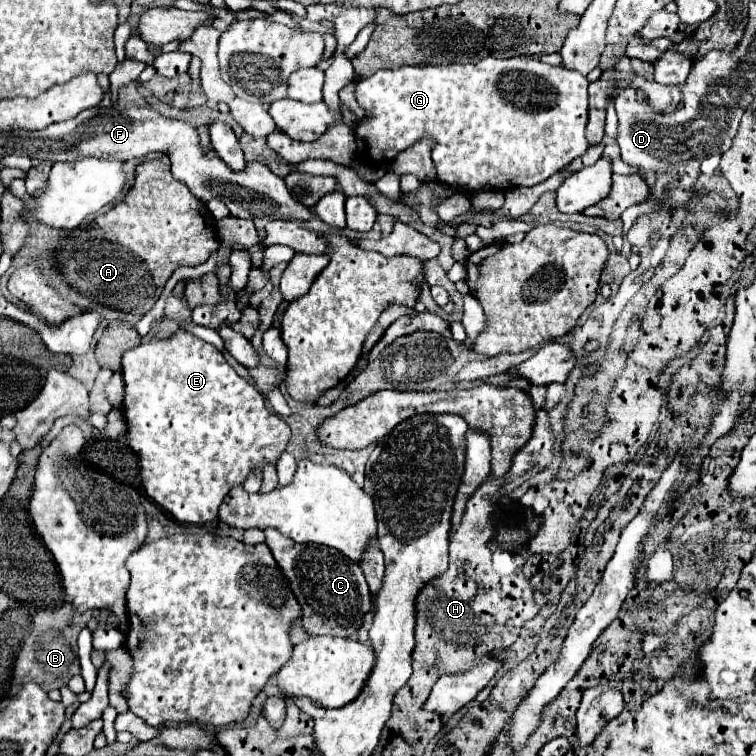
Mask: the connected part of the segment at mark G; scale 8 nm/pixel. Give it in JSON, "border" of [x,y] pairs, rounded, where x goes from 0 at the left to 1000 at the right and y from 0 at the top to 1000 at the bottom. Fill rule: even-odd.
{"border":[[[643,75],[630,86],[598,83],[532,89],[521,94],[503,91],[495,99],[471,107],[468,126],[484,147],[471,163],[468,176],[471,184],[481,189],[489,213],[519,213],[529,200],[561,179],[571,179],[577,184],[571,213],[579,242],[614,258],[717,242],[780,194],[772,181],[778,160],[778,104],[743,86],[722,86],[709,75]]]}

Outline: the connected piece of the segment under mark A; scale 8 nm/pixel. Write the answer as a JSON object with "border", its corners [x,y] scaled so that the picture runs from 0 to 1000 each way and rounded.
{"border":[[[214,208],[209,213],[190,213],[180,224],[180,239],[175,250],[156,271],[148,274],[148,279],[130,284],[116,303],[93,306],[90,316],[82,319],[77,345],[87,372],[108,388],[124,393],[132,403],[190,417],[204,406],[214,390],[217,374],[235,351],[265,351],[286,327],[288,319],[283,287],[267,266],[262,266],[238,239],[228,234],[225,213],[222,208]]]}

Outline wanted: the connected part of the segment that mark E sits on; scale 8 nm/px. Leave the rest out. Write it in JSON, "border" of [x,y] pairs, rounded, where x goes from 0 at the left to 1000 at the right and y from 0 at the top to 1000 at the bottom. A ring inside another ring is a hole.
{"border":[[[235,435],[225,448],[196,451],[196,454],[188,454],[188,456],[167,464],[164,472],[161,472],[161,496],[164,496],[164,507],[167,507],[167,515],[164,515],[164,552],[169,557],[167,581],[169,581],[169,589],[177,594],[177,599],[183,602],[190,647],[193,647],[196,657],[201,663],[206,663],[206,668],[220,673],[235,692],[259,692],[259,694],[265,694],[265,692],[286,687],[288,684],[288,671],[296,663],[296,657],[302,655],[304,644],[323,639],[323,634],[331,628],[331,620],[336,615],[341,615],[347,620],[347,615],[352,610],[365,612],[370,599],[378,594],[378,586],[384,581],[384,565],[365,546],[357,546],[352,541],[349,525],[344,522],[344,517],[336,509],[331,509],[328,504],[323,504],[317,496],[312,496],[312,491],[299,480],[299,475],[294,472],[294,467],[283,456],[278,456],[278,454],[272,454],[267,448],[259,448],[249,438]]]}

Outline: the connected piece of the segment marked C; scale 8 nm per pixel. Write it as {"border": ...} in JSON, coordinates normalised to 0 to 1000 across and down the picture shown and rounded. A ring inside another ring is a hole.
{"border":[[[362,697],[349,700],[349,705],[352,721],[357,724],[365,745],[376,755],[394,798],[402,806],[399,829],[413,840],[460,843],[471,837],[479,816],[492,806],[489,779],[476,747],[431,721],[394,721]]]}

